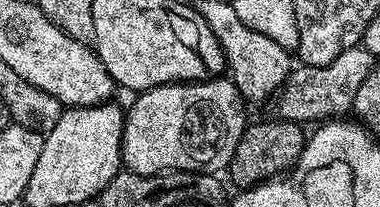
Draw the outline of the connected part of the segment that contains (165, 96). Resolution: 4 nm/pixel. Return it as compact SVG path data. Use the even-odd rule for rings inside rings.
M229 76L212 77L208 81L173 81L167 85L157 85L151 89L143 89L135 97L138 98L131 103L130 109L128 105L128 108L125 110L124 116L126 122L122 128L122 163L127 170L138 172L140 175L144 176L166 173L170 170L218 175L229 166L232 155L236 151L236 143L240 143L240 135L244 135L248 124L248 118L246 118L248 103L242 98L240 91L235 87Z

